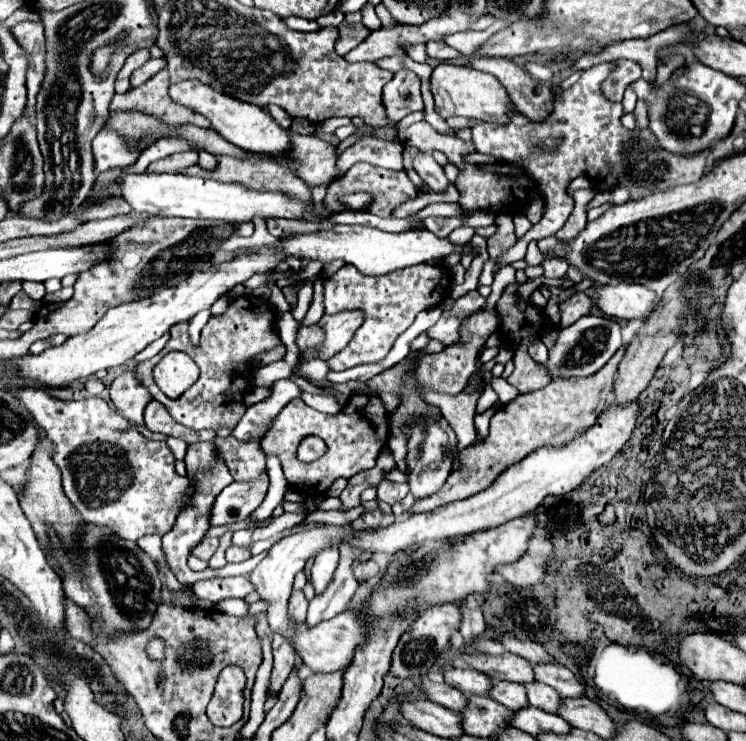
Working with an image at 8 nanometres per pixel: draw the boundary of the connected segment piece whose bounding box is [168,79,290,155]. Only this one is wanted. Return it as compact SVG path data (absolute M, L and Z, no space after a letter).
M198 79L180 81L180 83L172 85L168 89L168 93L170 93L174 103L178 103L182 107L188 107L194 113L204 115L218 135L222 135L226 141L230 141L230 143L234 143L234 145L238 145L238 147L242 147L246 151L278 155L278 153L284 153L290 147L286 129L276 125L276 121L262 107L256 107L256 105L250 105L246 101L238 101L238 99L234 99L230 95L218 93L214 87L204 85Z

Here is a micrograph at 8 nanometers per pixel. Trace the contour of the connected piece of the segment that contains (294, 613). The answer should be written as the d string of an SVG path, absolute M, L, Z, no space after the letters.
M296 591L292 597L290 597L290 603L288 603L288 615L302 623L306 619L306 609L308 609L308 601L304 599L304 593L302 591Z

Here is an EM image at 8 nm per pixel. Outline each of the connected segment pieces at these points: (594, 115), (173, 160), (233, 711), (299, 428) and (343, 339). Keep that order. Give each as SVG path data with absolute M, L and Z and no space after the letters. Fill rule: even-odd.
M612 61L594 65L582 73L576 85L556 93L552 113L544 121L530 121L514 107L508 113L510 121L506 125L476 123L472 127L472 143L478 153L492 155L502 165L522 169L532 177L536 185L540 185L538 191L544 197L540 223L534 225L500 259L486 261L480 275L480 285L492 285L496 263L512 263L524 259L528 241L552 237L564 225L564 221L572 213L572 199L568 197L566 187L578 175L586 175L594 183L594 189L598 191L604 187L608 191L612 191L614 187L626 187L630 191L630 201L638 201L654 191L666 191L670 187L690 185L702 177L704 161L712 151L710 147L692 155L670 153L658 145L658 139L650 129L642 129L642 131L624 129L624 125L620 123L620 117L624 115L622 103L614 103L606 99L606 95L600 89L602 81L606 79L606 73L611 72L615 64L616 62ZM548 137L560 139L556 149L542 145L542 141Z
M184 151L184 153L174 153L170 157L158 159L148 165L150 173L182 173L184 169L192 167L198 163L198 153L196 151Z
M230 665L218 675L214 695L208 705L208 717L214 725L234 725L242 719L242 685L246 677L242 669Z
M358 393L358 395L352 395L350 401L342 407L342 411L336 415L322 415L322 413L314 411L312 407L304 405L302 399L290 401L276 415L276 419L272 421L272 427L262 437L260 445L266 455L276 455L280 459L284 477L288 479L290 487L300 489L302 493L320 497L332 487L332 483L336 479L340 479L340 477L350 479L352 475L374 467L378 451L380 451L380 447L384 447L386 439L388 439L388 413L386 413L384 401L378 395ZM306 435L320 437L328 447L324 457L320 457L318 461L308 463L308 465L298 461L298 457L296 457L296 449Z
M360 309L340 311L340 313L334 313L334 315L324 313L322 319L318 321L318 325L326 331L326 339L324 339L320 349L308 351L306 359L310 359L310 357L330 359L338 351L342 351L350 343L350 339L354 337L354 333L362 325L362 321L364 321L364 313Z

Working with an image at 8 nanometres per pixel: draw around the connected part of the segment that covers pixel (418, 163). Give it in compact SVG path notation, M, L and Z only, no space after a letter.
M422 153L422 155L416 155L414 159L414 169L416 173L424 179L424 183L436 191L436 193L444 193L446 187L450 185L446 175L444 175L444 169L434 161L434 157L430 153Z

